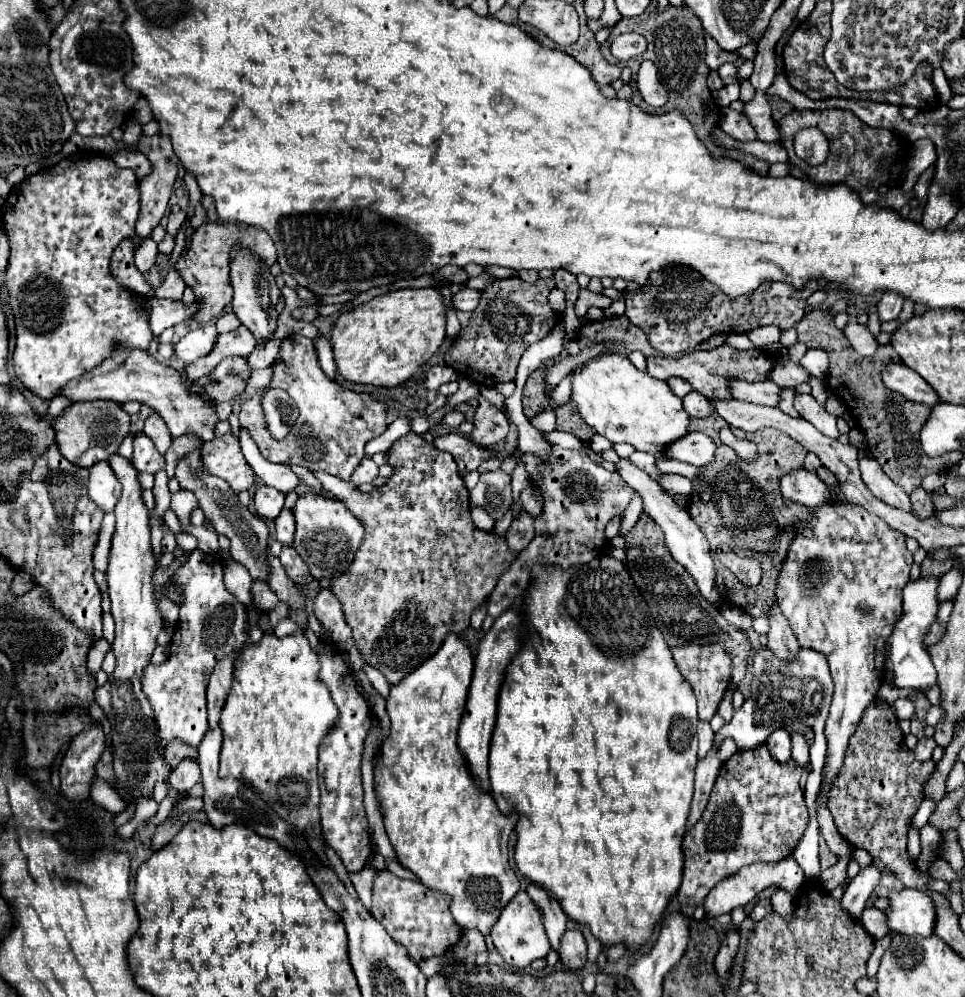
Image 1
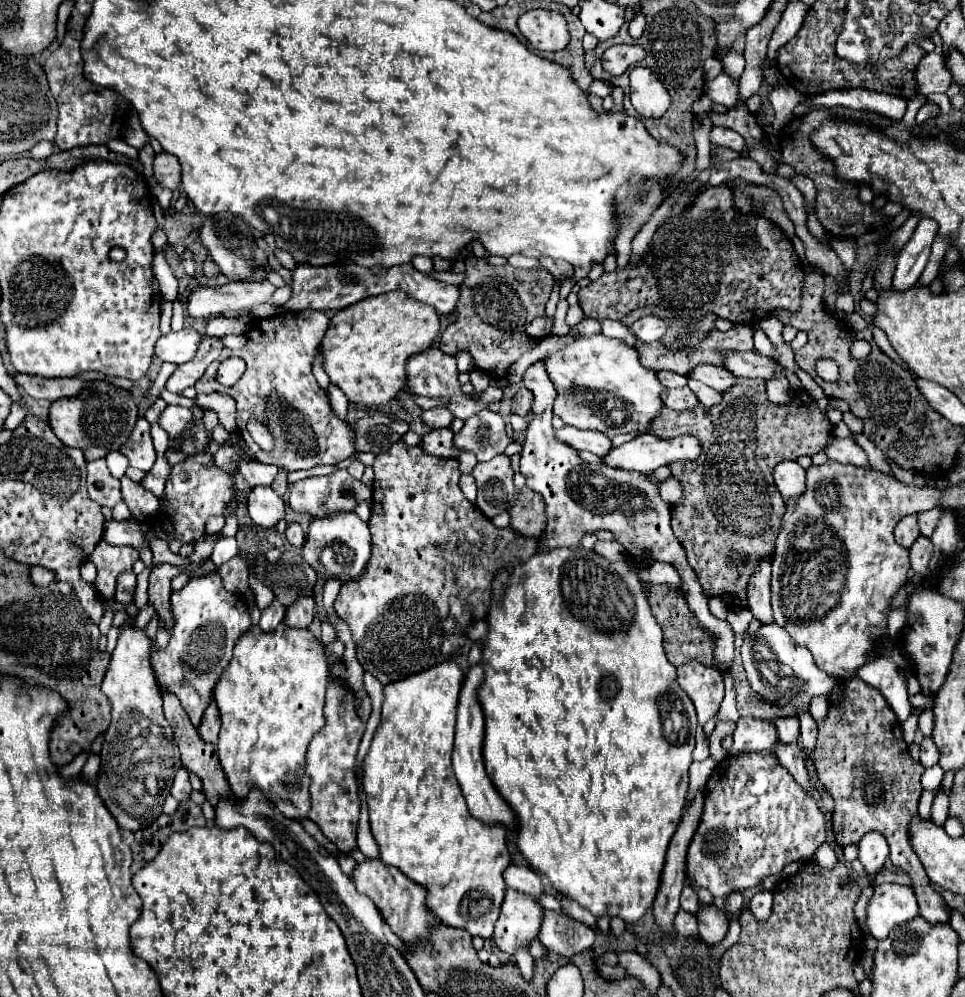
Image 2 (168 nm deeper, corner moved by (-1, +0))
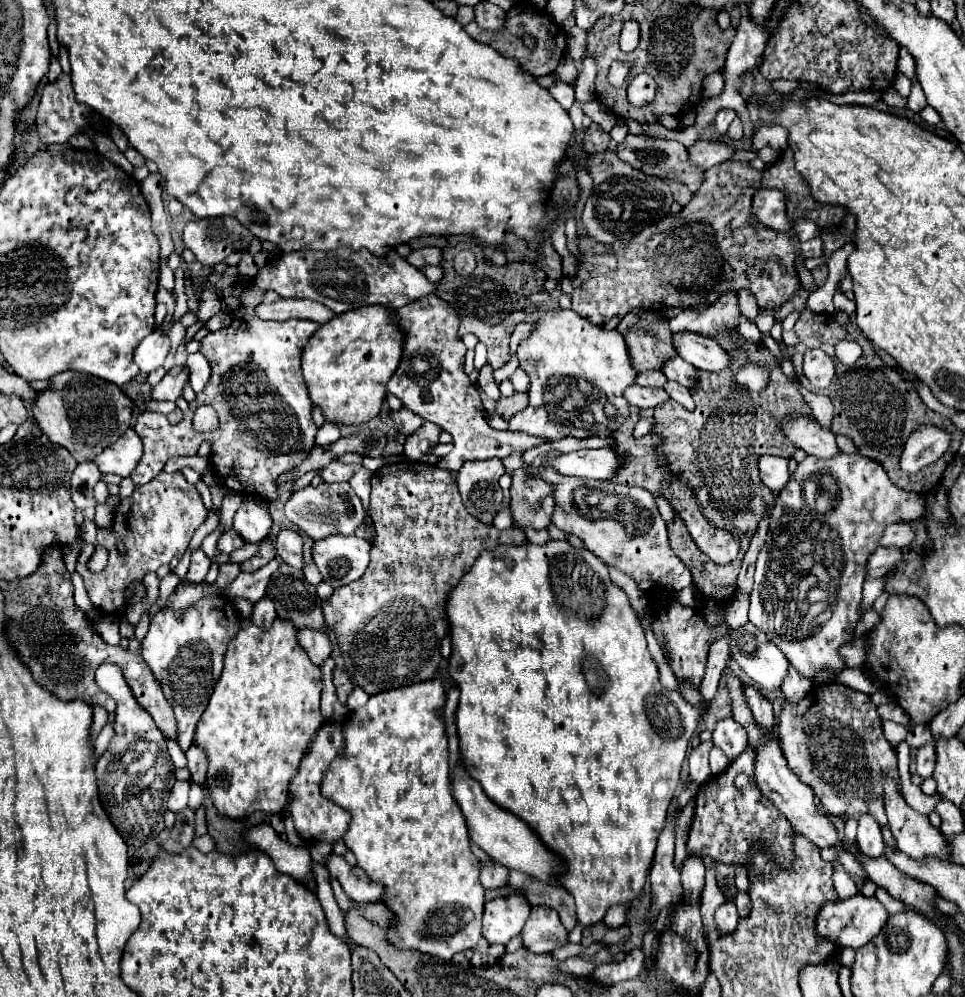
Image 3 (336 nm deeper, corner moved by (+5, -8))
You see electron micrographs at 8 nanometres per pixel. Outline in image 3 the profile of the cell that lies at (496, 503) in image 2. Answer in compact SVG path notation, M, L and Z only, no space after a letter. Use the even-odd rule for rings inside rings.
M500 459L468 461L456 471L458 491L462 503L472 517L484 523L492 523L498 509L502 509L502 489L498 485L500 475L506 469Z

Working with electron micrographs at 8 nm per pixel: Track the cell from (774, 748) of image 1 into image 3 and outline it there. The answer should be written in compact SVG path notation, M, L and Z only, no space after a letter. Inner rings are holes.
M720 719L712 731L712 743L728 753L730 759L736 759L748 745L748 733L734 719Z

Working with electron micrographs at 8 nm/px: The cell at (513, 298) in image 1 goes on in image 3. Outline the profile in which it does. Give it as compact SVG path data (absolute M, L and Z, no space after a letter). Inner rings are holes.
M446 245L442 249L440 267L444 269L444 281L436 283L436 295L448 301L450 305L454 305L456 313L460 315L460 329L458 329L460 337L464 333L474 333L488 347L488 363L492 365L492 369L500 369L510 359L508 355L510 335L514 327L524 319L524 311L516 311L516 297L518 293L528 295L528 293L542 291L546 273L542 271L542 267L528 261L506 263L502 267L486 265L480 255L480 247L472 245L472 249L478 257L478 265L468 277L458 275L452 267L452 259L454 259L454 253L458 251L458 245Z

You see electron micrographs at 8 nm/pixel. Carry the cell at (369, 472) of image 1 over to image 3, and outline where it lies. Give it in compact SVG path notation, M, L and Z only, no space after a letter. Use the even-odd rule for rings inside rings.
M332 463L332 465L324 465L324 469L318 469L318 475L326 481L326 483L334 483L334 481L348 481L354 471L358 469L358 465L340 465L340 463Z

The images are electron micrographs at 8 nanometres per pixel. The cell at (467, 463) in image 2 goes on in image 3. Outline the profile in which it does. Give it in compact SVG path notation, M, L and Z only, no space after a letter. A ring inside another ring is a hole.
M428 295L412 301L412 305L394 309L392 315L398 319L398 325L404 333L404 345L400 365L388 381L388 391L396 395L404 403L404 407L414 411L422 419L436 423L452 435L454 449L446 457L438 459L438 467L458 471L464 461L490 457L504 459L512 451L528 451L534 445L550 441L526 433L496 431L486 423L478 389L464 373L466 345L458 337L460 321L452 305L448 305L438 295Z

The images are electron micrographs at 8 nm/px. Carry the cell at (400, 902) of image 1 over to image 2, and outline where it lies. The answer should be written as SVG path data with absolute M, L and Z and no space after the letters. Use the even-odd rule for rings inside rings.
M368 859L366 863L360 863L354 869L352 879L356 883L358 893L368 895L378 905L388 927L404 943L414 945L418 941L426 941L426 937L430 935L430 929L434 929L434 925L440 925L440 921L430 913L430 909L426 909L426 889L422 889L422 885L410 881L396 867L390 867L390 865L382 863L380 859Z

